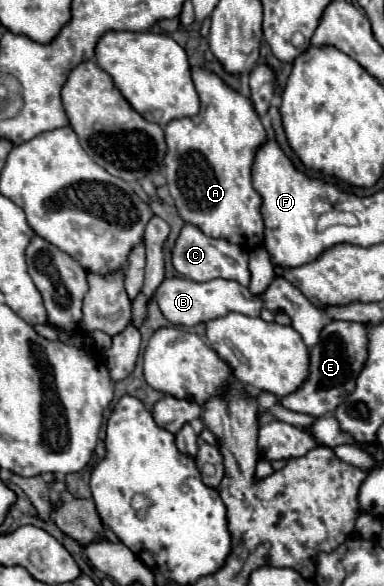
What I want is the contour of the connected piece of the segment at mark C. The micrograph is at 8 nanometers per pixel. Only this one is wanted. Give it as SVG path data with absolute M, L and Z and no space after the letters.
M185 223L175 247L171 251L171 263L173 267L187 279L197 281L197 283L205 283L211 279L229 279L229 281L237 281L241 285L249 285L249 269L247 269L247 251L243 247L237 247L235 243L229 243L227 239L215 239L205 235L199 227Z

